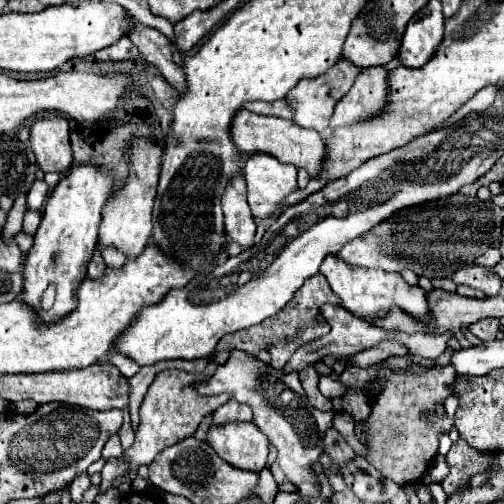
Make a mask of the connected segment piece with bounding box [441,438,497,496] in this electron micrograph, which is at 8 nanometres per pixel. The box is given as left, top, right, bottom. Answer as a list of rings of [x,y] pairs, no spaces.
[[[461,438],[453,442],[451,450],[445,456],[447,466],[449,466],[447,478],[441,482],[445,494],[451,496],[451,494],[459,494],[465,488],[469,488],[469,480],[475,474],[489,472],[495,458],[497,456],[493,452],[477,452],[469,448],[469,444],[465,444],[465,440]]]

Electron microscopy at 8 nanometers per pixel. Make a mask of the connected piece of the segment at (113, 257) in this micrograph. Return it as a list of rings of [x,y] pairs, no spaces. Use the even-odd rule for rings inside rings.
[[[105,250],[103,252],[103,260],[105,260],[107,268],[113,268],[113,270],[119,270],[125,264],[125,256],[119,254],[117,250],[115,252],[113,250]]]

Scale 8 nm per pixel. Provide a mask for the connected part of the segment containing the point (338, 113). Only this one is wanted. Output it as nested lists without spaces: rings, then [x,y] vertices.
[[[383,66],[361,70],[355,84],[351,86],[351,90],[337,102],[329,126],[335,130],[335,128],[341,128],[341,126],[353,126],[357,122],[369,122],[369,118],[381,116],[385,106],[387,106],[387,96],[389,96],[387,94],[387,88],[389,88],[387,80],[389,80],[389,70],[383,68]]]

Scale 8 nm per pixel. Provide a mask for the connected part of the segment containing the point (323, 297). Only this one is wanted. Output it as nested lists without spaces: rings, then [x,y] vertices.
[[[317,274],[313,278],[309,278],[299,290],[297,290],[297,296],[293,296],[293,300],[289,300],[289,304],[277,314],[277,316],[271,316],[269,320],[263,320],[261,324],[253,326],[253,328],[247,328],[247,330],[241,330],[241,332],[234,332],[221,338],[221,344],[217,346],[217,352],[219,350],[231,350],[231,348],[239,348],[239,350],[245,350],[253,356],[257,356],[257,352],[269,352],[271,354],[271,364],[275,368],[283,368],[285,362],[293,356],[293,352],[301,346],[301,344],[307,344],[307,342],[313,342],[317,338],[321,338],[323,334],[329,332],[329,326],[323,324],[323,322],[317,322],[317,316],[319,316],[319,306],[325,304],[325,302],[331,302],[341,306],[341,300],[331,292],[331,288],[325,276]]]

